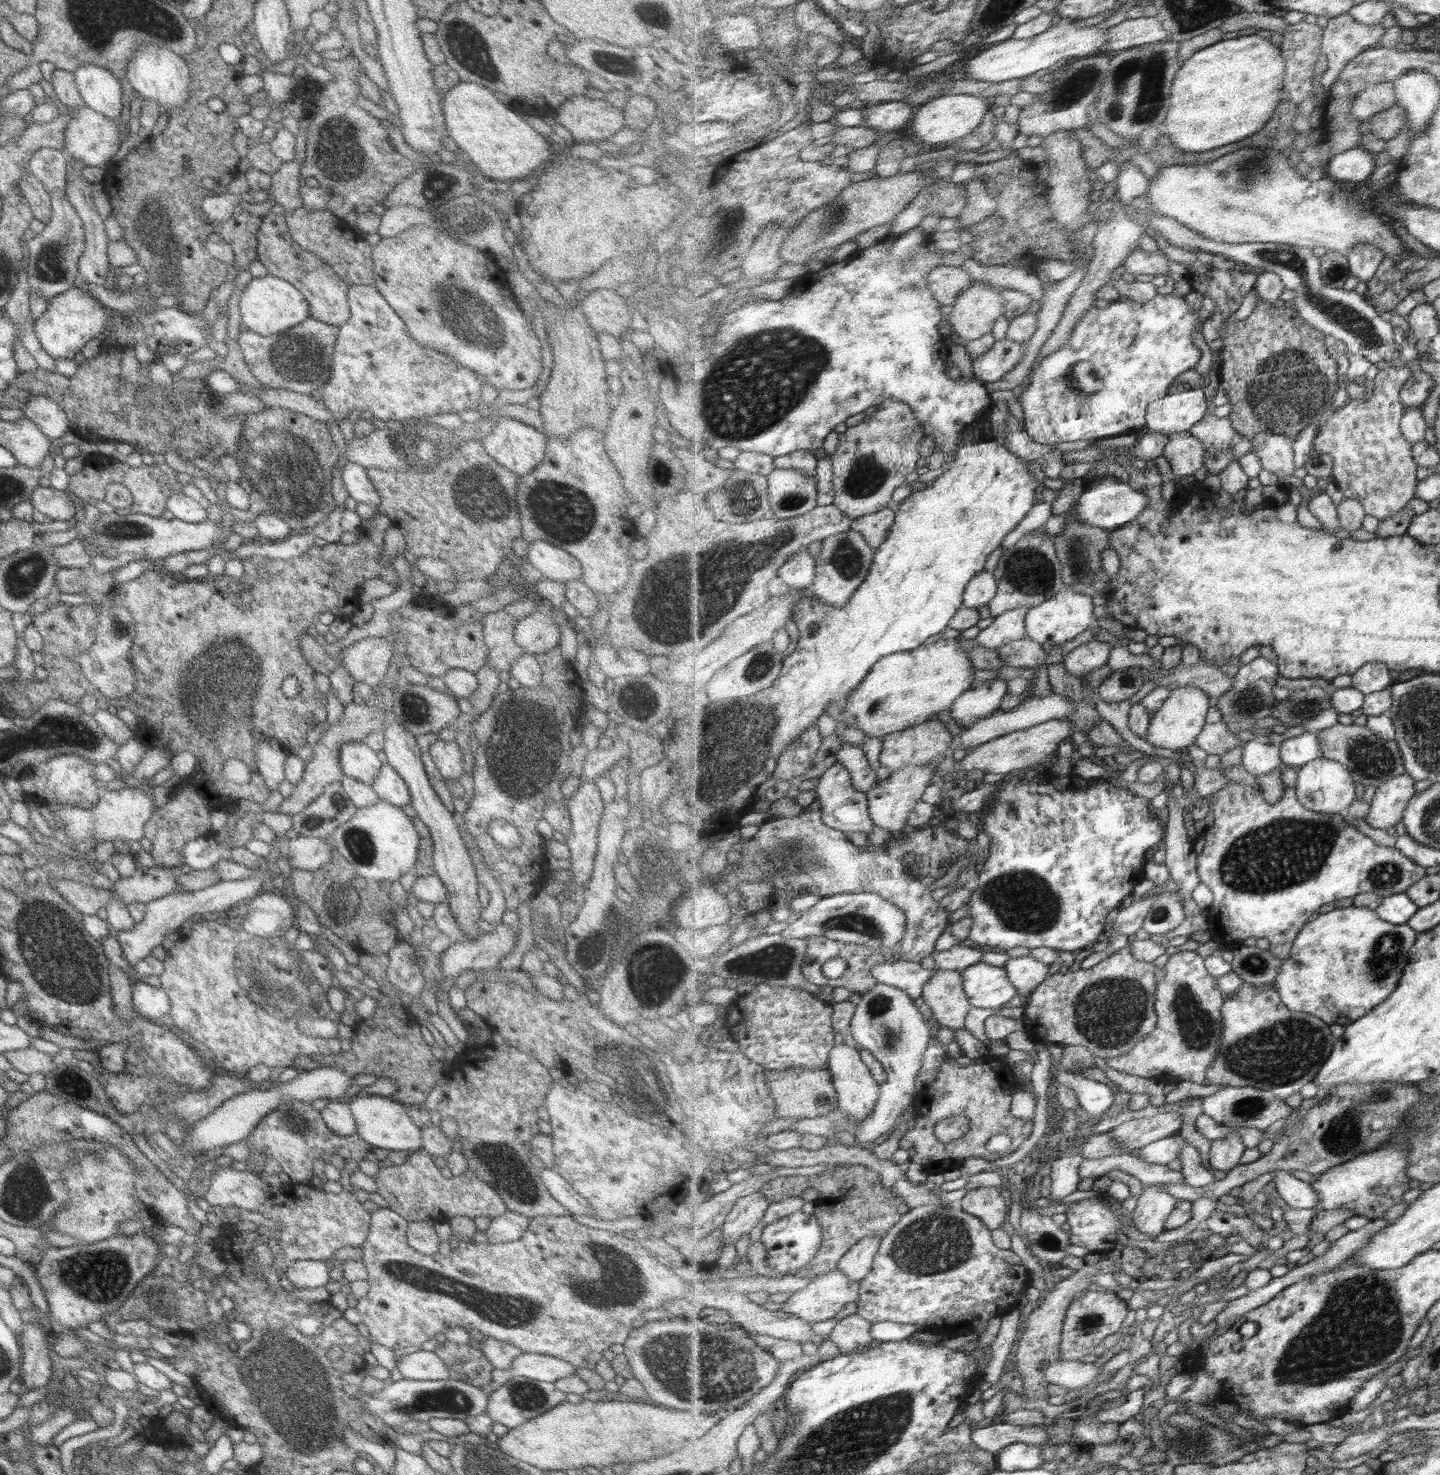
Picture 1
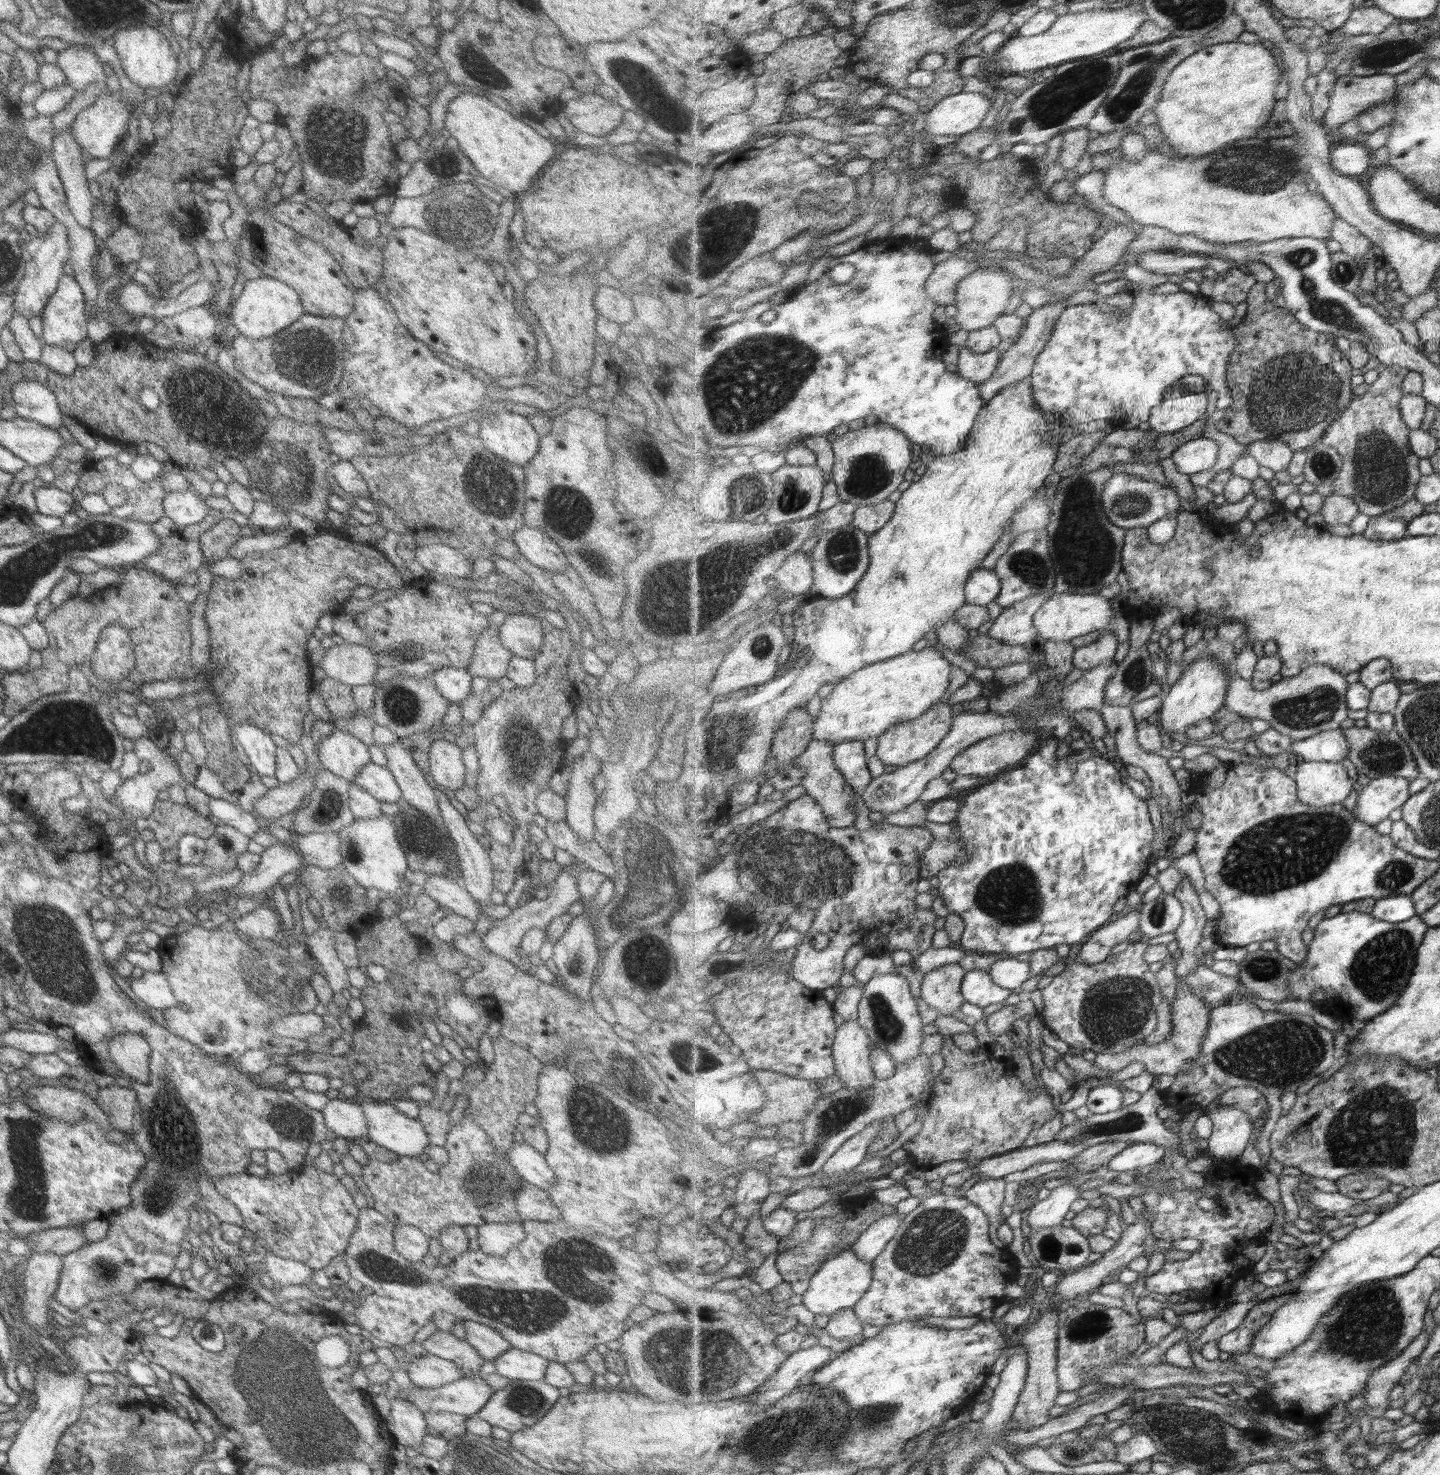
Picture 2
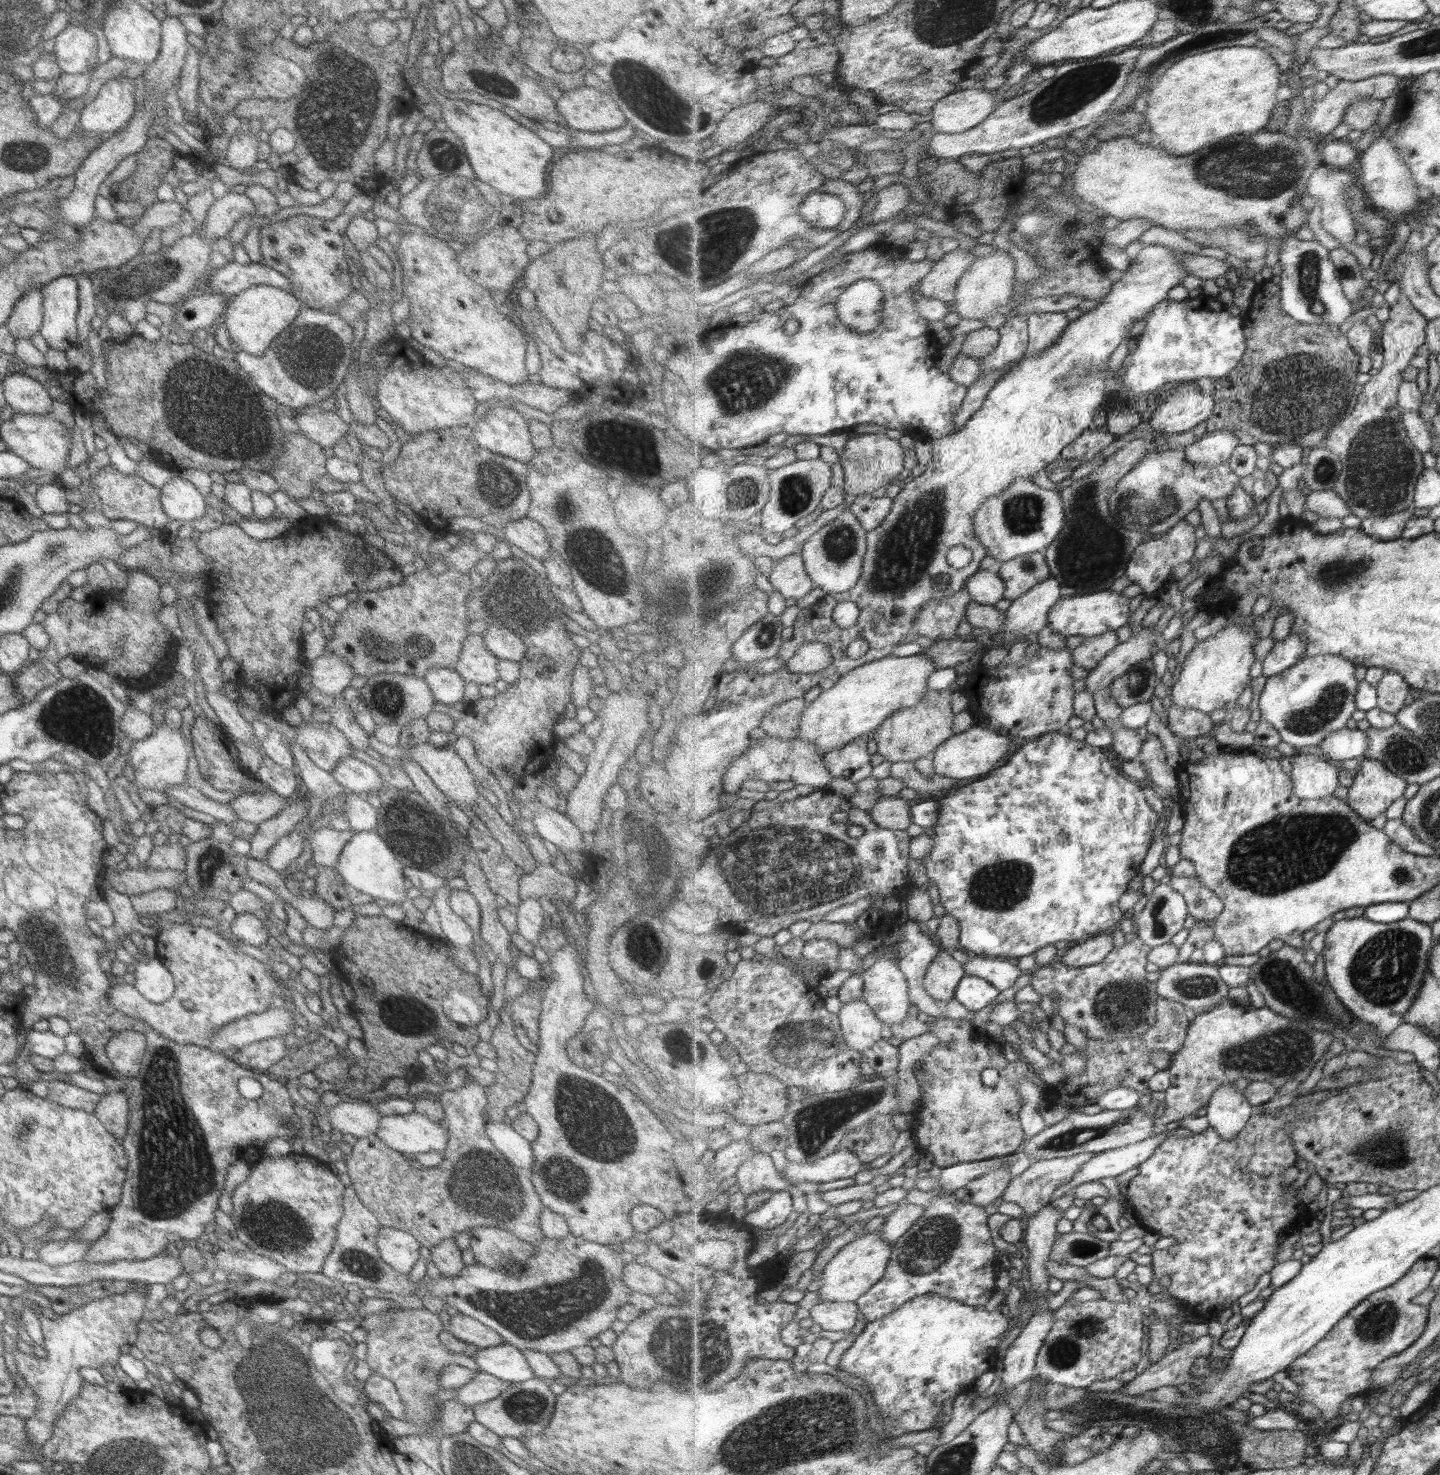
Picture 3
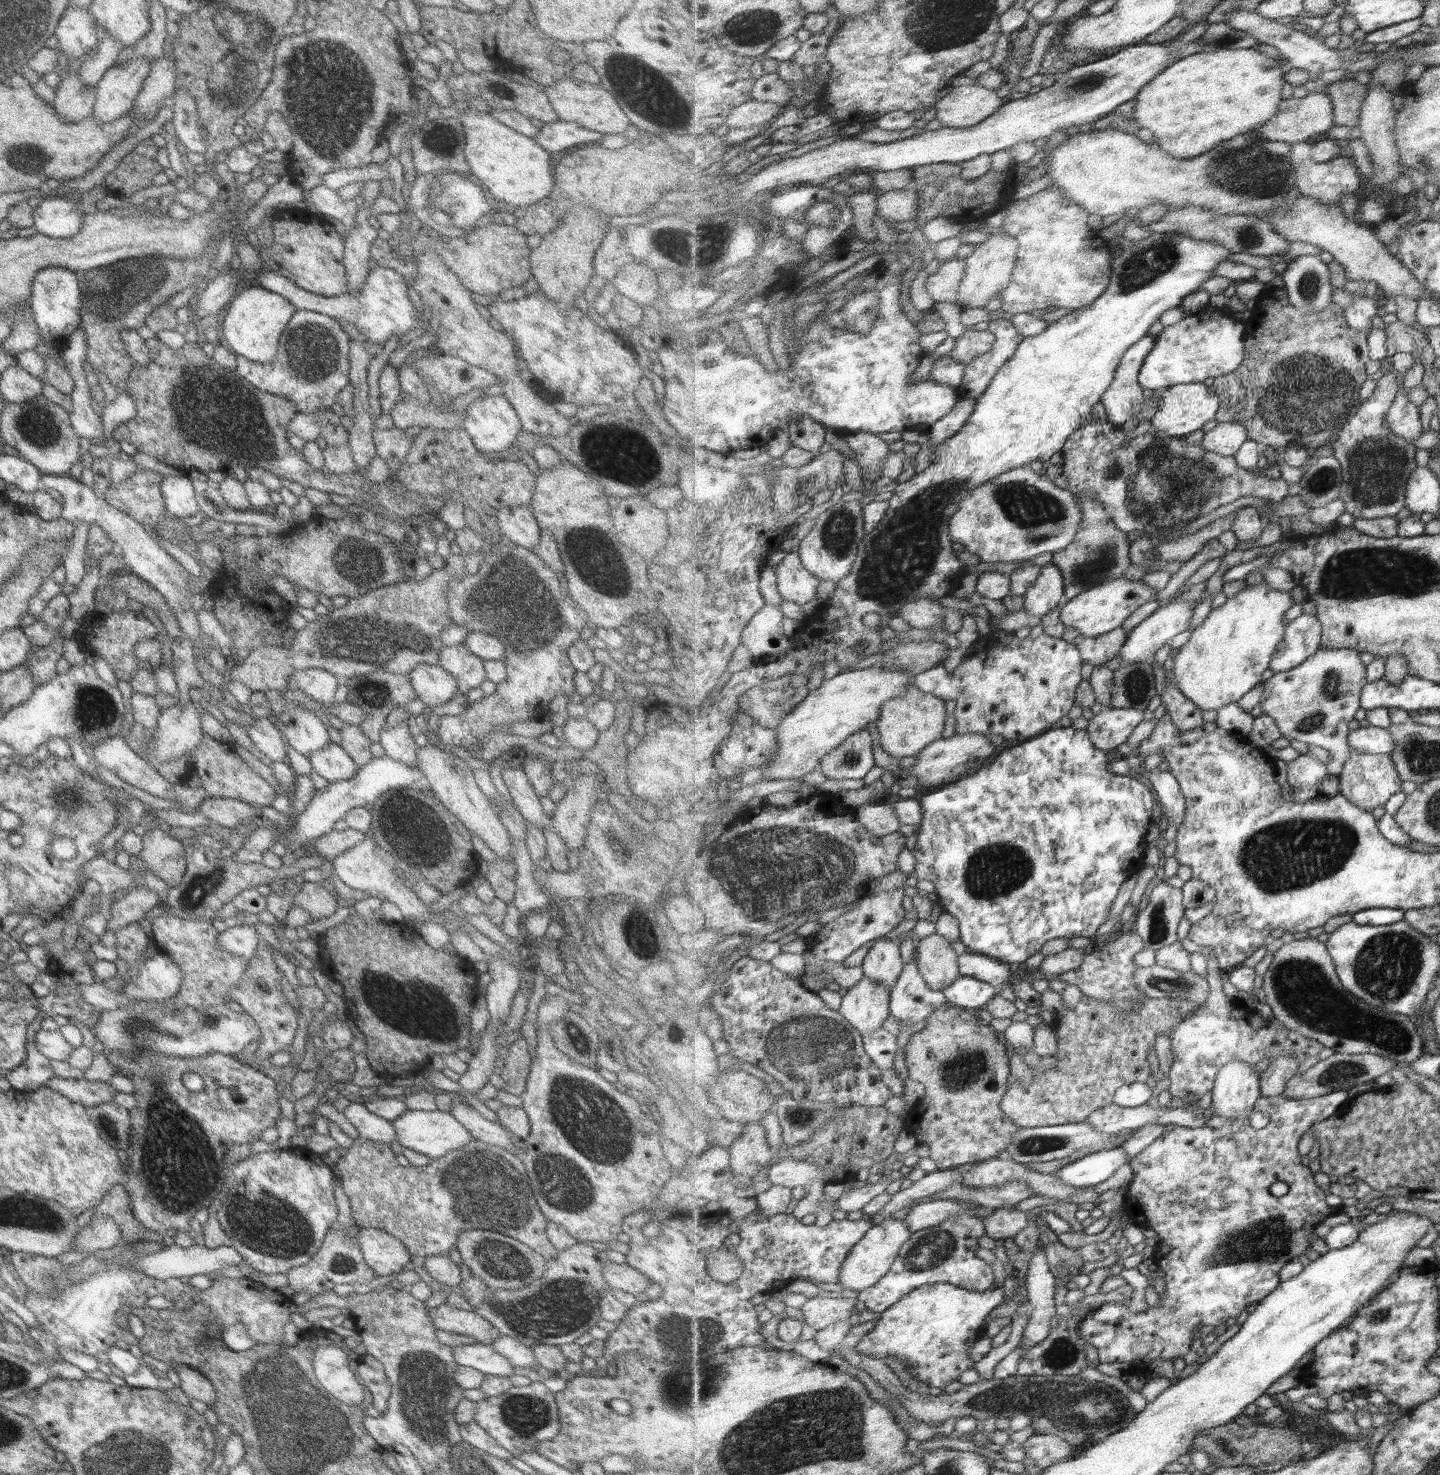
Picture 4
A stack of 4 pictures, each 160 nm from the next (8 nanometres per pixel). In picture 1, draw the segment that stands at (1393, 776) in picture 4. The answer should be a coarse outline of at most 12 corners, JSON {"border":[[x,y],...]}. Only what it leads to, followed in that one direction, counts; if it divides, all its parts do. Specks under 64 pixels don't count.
{"border":[[1406,772],[1382,783],[1365,818],[1398,828],[1419,791]]}

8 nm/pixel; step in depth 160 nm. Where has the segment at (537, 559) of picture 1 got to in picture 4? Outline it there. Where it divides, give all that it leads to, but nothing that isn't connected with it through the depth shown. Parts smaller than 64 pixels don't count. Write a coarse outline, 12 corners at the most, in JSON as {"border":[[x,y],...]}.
{"border":[[528,506],[500,508],[499,533],[527,550],[540,529]]}

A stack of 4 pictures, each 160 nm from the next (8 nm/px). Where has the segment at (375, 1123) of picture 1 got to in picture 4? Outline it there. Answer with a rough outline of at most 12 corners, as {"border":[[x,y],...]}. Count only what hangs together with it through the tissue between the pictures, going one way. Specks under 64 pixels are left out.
{"border":[[436,1108],[406,1110],[394,1141],[430,1160],[474,1139]]}

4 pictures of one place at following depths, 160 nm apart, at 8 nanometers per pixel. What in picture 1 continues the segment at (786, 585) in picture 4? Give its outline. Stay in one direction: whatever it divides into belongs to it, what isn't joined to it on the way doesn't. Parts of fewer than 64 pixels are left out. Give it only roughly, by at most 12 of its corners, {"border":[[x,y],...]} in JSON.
{"border":[[806,550],[789,557],[778,573],[791,589],[809,588],[816,559]]}

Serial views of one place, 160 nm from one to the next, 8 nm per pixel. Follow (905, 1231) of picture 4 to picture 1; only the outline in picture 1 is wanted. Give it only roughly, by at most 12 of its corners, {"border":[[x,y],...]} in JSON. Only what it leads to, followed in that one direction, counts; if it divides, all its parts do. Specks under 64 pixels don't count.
{"border":[[838,1267],[791,1295],[781,1311],[807,1322],[858,1302],[861,1283]]}

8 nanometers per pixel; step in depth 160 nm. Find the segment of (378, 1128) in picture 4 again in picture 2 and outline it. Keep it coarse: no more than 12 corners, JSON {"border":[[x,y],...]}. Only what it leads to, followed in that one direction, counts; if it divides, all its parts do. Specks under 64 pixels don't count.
{"border":[[329,1099],[320,1111],[327,1130],[354,1139],[367,1132],[360,1105]]}

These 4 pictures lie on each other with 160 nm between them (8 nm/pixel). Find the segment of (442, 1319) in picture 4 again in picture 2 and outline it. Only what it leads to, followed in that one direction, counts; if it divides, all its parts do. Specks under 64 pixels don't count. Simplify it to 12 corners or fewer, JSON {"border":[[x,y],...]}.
{"border":[[463,1321],[465,1341],[492,1362],[510,1349],[500,1334],[483,1323]]}

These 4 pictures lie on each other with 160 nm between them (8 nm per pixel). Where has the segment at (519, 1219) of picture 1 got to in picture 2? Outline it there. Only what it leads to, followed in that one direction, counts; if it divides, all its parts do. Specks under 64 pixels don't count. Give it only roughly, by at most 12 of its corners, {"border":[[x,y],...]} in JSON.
{"border":[[521,1222],[477,1227],[479,1252],[503,1256],[524,1238]]}

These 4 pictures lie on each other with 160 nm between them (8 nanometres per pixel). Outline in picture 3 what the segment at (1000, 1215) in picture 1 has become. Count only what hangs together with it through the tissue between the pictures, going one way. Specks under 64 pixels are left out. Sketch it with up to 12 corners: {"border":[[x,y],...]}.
{"border":[[1001,1167],[973,1180],[955,1195],[981,1207],[1000,1202],[1012,1182]]}

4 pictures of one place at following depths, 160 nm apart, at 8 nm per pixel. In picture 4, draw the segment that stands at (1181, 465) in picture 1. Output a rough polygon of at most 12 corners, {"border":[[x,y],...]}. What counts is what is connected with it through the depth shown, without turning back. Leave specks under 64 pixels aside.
{"border":[[1223,422],[1204,434],[1209,452],[1233,456],[1249,439],[1246,426]]}

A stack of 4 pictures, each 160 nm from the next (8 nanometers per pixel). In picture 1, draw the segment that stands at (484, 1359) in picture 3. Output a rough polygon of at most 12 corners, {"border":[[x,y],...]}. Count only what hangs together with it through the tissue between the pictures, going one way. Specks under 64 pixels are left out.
{"border":[[523,1352],[508,1366],[515,1377],[551,1383],[576,1374],[568,1362]]}

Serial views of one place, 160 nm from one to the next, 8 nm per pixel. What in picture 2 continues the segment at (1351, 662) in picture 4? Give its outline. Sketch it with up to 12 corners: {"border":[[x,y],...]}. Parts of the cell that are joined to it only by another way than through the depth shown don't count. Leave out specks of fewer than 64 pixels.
{"border":[[1223,663],[1226,710],[1293,742],[1339,729],[1349,681],[1316,664],[1267,690]]}

